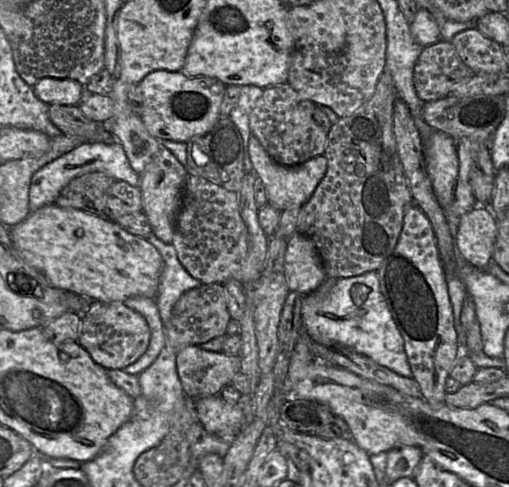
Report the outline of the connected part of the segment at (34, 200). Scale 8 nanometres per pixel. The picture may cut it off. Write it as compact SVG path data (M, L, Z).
M118 142L83 143L45 164L32 175L28 193L28 207L30 212L54 203L60 191L73 178L91 172L100 172L114 178L116 181L124 181L132 186L139 187L139 174L130 166L121 144Z

